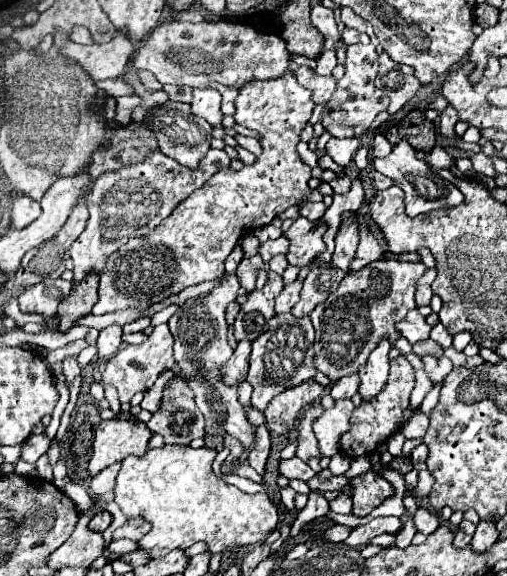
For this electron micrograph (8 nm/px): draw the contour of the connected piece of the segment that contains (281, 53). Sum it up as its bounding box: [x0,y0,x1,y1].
[133,21,293,89]

